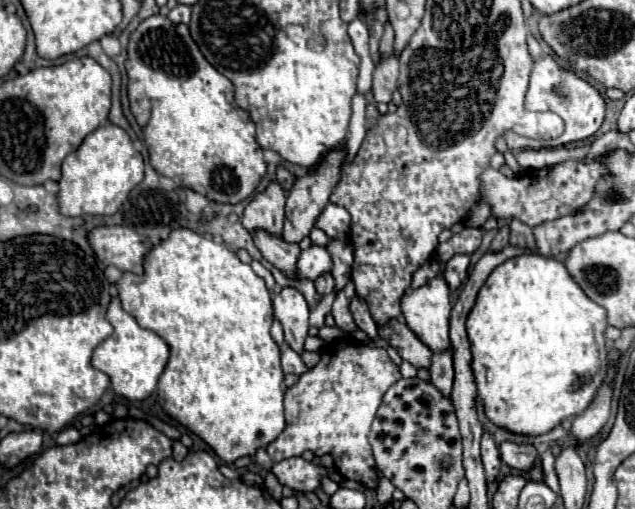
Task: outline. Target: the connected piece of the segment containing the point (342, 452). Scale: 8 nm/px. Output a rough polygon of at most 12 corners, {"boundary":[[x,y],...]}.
{"boundary":[[347,339],[285,389],[277,463],[329,453],[377,489],[367,437],[401,379],[383,347]]}

